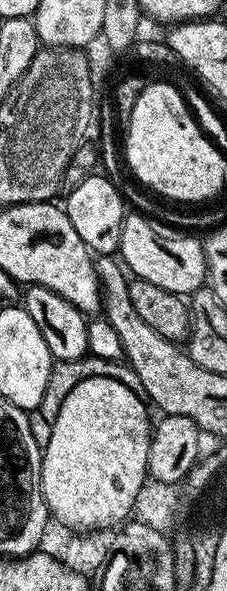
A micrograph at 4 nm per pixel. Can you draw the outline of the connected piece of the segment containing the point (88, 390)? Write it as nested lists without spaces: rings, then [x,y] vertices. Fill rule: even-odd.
[[[108,377],[81,380],[64,399],[59,416],[51,426],[52,438],[42,454],[42,497],[47,513],[53,519],[55,516],[63,529],[110,530],[113,524],[121,525],[133,513],[136,494],[140,494],[140,486],[144,486],[148,478],[146,467],[152,419],[146,408],[147,401],[138,398],[124,382]]]

